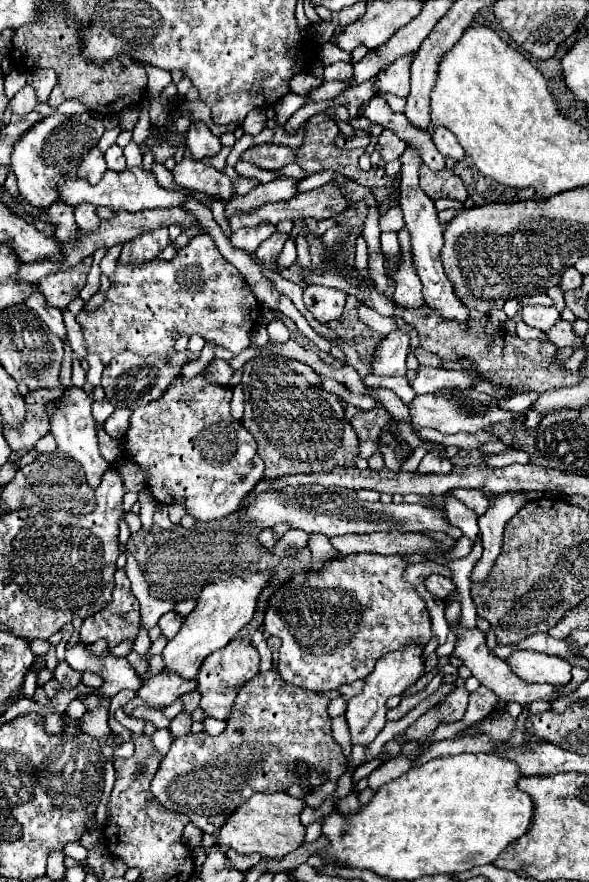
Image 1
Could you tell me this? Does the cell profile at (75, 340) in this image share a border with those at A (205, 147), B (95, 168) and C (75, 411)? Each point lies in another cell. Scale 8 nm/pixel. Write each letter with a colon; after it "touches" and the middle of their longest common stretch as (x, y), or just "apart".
A: apart
B: apart
C: apart

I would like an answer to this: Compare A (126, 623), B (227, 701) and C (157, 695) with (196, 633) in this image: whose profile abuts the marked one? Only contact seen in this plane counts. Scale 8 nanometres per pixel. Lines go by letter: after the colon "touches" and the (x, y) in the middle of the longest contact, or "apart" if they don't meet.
A: apart
B: touches (214, 652)
C: touches (180, 674)

